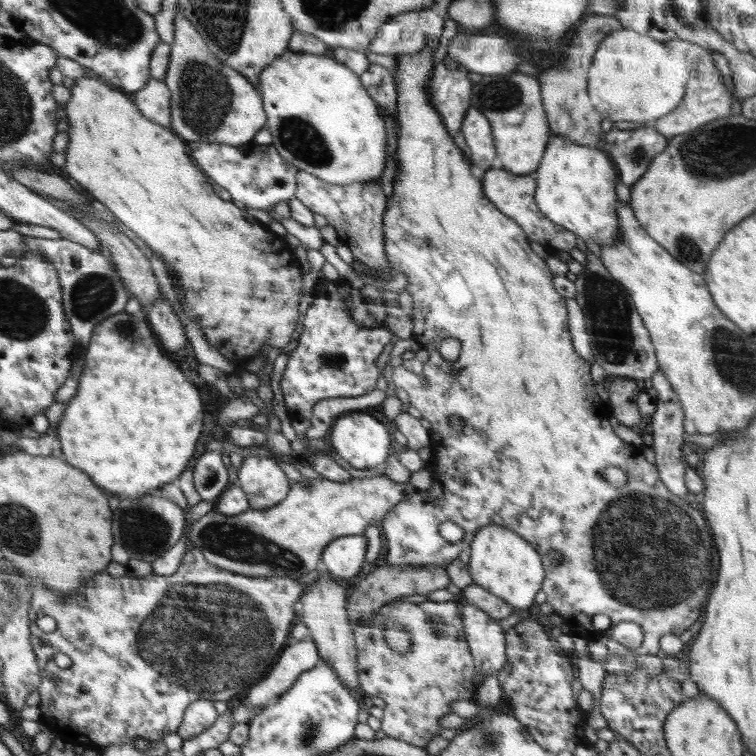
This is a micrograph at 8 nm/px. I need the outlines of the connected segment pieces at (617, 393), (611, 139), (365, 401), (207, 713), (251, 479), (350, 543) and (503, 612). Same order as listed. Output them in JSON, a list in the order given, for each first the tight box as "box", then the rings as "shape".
[{"box":[609,377,642,427],"shape":[[[625,377],[610,378],[609,388],[609,413],[614,415],[618,422],[626,427],[634,427],[642,422],[640,412],[636,408],[636,398],[640,390],[632,382],[632,379]]]},{"box":[602,126,666,187],"shape":[[[652,126],[631,130],[612,128],[606,133],[602,147],[614,157],[622,173],[622,184],[631,187],[648,170],[652,158],[666,148],[666,136]]]},{"box":[303,388,386,440],"shape":[[[375,388],[374,392],[370,392],[370,396],[324,398],[317,401],[312,407],[311,427],[307,429],[303,440],[323,438],[330,429],[332,418],[382,405],[386,397],[384,391]]]},{"box":[177,699,220,741],"shape":[[[198,699],[185,711],[177,733],[184,741],[193,739],[212,727],[218,718],[220,715],[214,707],[214,701]]]},{"box":[237,456,292,509],"shape":[[[248,456],[237,469],[237,474],[240,488],[252,509],[276,507],[286,500],[292,489],[286,473],[268,457]]]},{"box":[320,534,366,583],"shape":[[[364,534],[341,536],[326,546],[324,554],[320,557],[320,563],[322,568],[327,569],[336,578],[346,583],[346,578],[351,578],[362,568],[364,556],[366,556],[366,538],[364,538]]]},{"box":[459,583,515,621],"shape":[[[472,583],[470,586],[461,589],[459,597],[460,601],[469,602],[481,608],[484,612],[489,613],[490,616],[493,616],[494,619],[499,621],[512,615],[515,609],[512,604],[508,604],[501,597],[478,586],[476,583]]]}]

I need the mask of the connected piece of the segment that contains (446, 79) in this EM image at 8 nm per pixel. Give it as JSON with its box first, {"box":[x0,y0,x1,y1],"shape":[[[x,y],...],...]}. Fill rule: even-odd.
{"box":[427,57,474,136],"shape":[[[447,57],[436,63],[432,70],[432,82],[427,88],[429,99],[450,136],[456,136],[461,130],[465,115],[471,107],[471,88],[474,83],[468,79],[469,73],[464,66]]]}

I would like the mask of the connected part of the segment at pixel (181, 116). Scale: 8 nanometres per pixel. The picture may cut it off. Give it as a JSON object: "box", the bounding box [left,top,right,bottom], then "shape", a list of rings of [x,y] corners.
{"box":[162,10,267,145],"shape":[[[178,10],[168,71],[162,81],[171,92],[169,127],[184,140],[229,145],[250,143],[267,123],[261,93],[250,84],[249,78],[214,56],[198,28]]]}

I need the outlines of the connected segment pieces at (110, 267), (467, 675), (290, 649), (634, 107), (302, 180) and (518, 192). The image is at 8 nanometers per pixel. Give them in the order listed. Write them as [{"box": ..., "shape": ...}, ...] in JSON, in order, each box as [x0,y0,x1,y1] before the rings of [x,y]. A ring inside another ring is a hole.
[{"box":[25,235,130,347],"shape":[[[25,235],[25,246],[28,251],[45,252],[59,268],[65,294],[65,307],[75,335],[81,346],[90,347],[98,323],[102,322],[102,319],[124,311],[130,297],[113,261],[103,252],[99,253],[97,250],[64,237],[47,239]]]},{"box":[354,599,477,748],"shape":[[[428,599],[427,601],[424,601],[422,603],[410,603],[396,600],[392,603],[386,604],[386,608],[380,607],[379,609],[380,618],[384,618],[384,620],[386,620],[386,618],[394,618],[396,622],[399,622],[404,627],[404,630],[408,631],[408,634],[411,638],[411,647],[408,649],[408,652],[405,652],[404,654],[398,654],[397,652],[394,652],[391,648],[389,648],[387,642],[384,640],[383,630],[379,629],[378,627],[372,627],[372,625],[370,625],[371,621],[368,621],[368,623],[364,624],[363,626],[354,627],[354,633],[356,633],[356,649],[359,654],[357,659],[357,668],[361,684],[361,690],[363,696],[378,697],[386,703],[386,707],[384,707],[383,709],[384,716],[381,720],[381,729],[383,730],[383,732],[385,732],[390,737],[402,739],[406,742],[409,742],[410,744],[413,744],[414,746],[425,748],[428,742],[430,742],[430,740],[432,740],[432,738],[434,738],[435,736],[438,736],[440,729],[442,729],[438,726],[439,718],[441,718],[445,714],[452,712],[449,707],[450,703],[457,700],[466,699],[472,701],[472,698],[476,697],[477,694],[476,685],[472,682],[472,678],[474,678],[475,662],[473,660],[472,652],[469,648],[468,634],[465,632],[465,625],[463,616],[461,615],[460,602],[456,599],[445,602],[436,602]],[[433,616],[436,616],[438,620],[441,620],[441,622],[447,624],[448,631],[444,633],[444,635],[438,635],[435,630],[433,630],[433,626],[431,626],[431,620],[433,619]]]},{"box":[246,639,320,710],"shape":[[[313,639],[292,641],[287,645],[286,652],[278,657],[278,662],[274,668],[270,669],[270,674],[264,680],[260,680],[247,692],[246,707],[259,710],[266,708],[274,697],[284,695],[298,678],[306,672],[306,668],[314,668],[318,662],[318,653],[320,650],[314,644]]]},{"box":[589,28,688,122],"shape":[[[621,28],[611,32],[597,48],[594,68],[589,69],[590,100],[606,120],[648,122],[672,112],[684,98],[688,80],[686,62],[670,54],[666,44],[651,36]]]},{"box":[295,170,392,274],"shape":[[[300,170],[296,177],[295,197],[313,209],[334,226],[343,244],[352,251],[356,262],[364,264],[366,268],[374,270],[377,274],[392,272],[392,265],[385,250],[384,217],[386,211],[386,196],[380,190],[380,181],[355,182],[348,185],[328,184],[318,178],[311,178],[307,172]]]},{"box":[481,164,576,252],"shape":[[[496,164],[483,172],[481,181],[484,184],[485,195],[493,201],[498,209],[501,209],[506,217],[516,221],[524,229],[525,235],[530,237],[530,240],[534,240],[542,246],[549,244],[560,251],[570,252],[572,248],[576,248],[576,235],[562,225],[548,220],[541,209],[537,207],[537,179],[534,175],[519,175]]]}]

